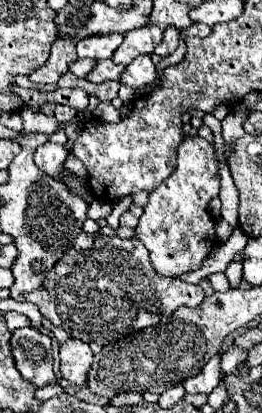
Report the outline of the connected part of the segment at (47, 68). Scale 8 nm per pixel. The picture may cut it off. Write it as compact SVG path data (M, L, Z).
M57 38L51 46L51 56L49 60L33 70L29 74L29 80L35 84L57 84L59 76L67 72L69 64L77 60L77 52L75 52L75 40L71 38Z

